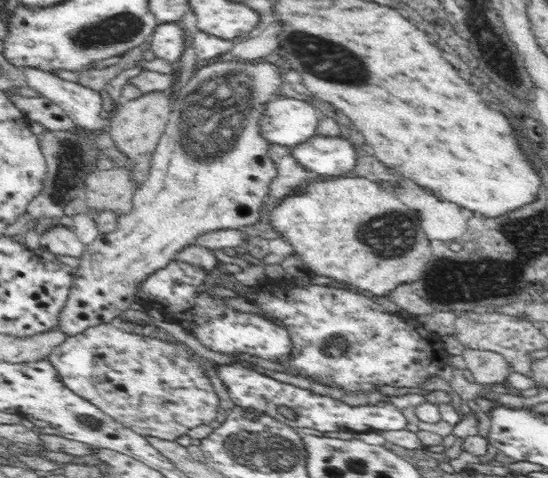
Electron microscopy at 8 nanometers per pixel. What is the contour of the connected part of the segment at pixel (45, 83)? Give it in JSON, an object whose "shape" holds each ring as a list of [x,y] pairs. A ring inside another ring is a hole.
{"shape":[[[29,66],[23,67],[21,72],[28,77],[29,87],[60,105],[77,127],[87,131],[87,137],[94,130],[108,129],[109,120],[101,118],[103,108],[99,91],[63,80],[51,72],[36,72]]]}

